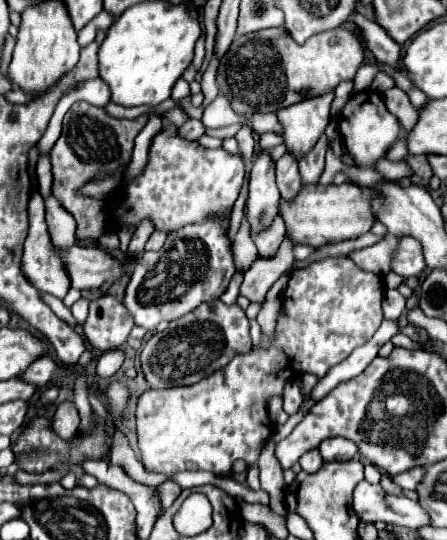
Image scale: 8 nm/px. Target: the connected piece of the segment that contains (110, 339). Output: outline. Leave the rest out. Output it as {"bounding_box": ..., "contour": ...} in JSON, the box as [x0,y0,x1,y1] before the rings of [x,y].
{"bounding_box":[83,295,133,351],"contour":[[[113,295],[89,301],[89,315],[83,323],[83,339],[97,351],[113,351],[125,345],[133,329],[133,317],[127,307]]]}

